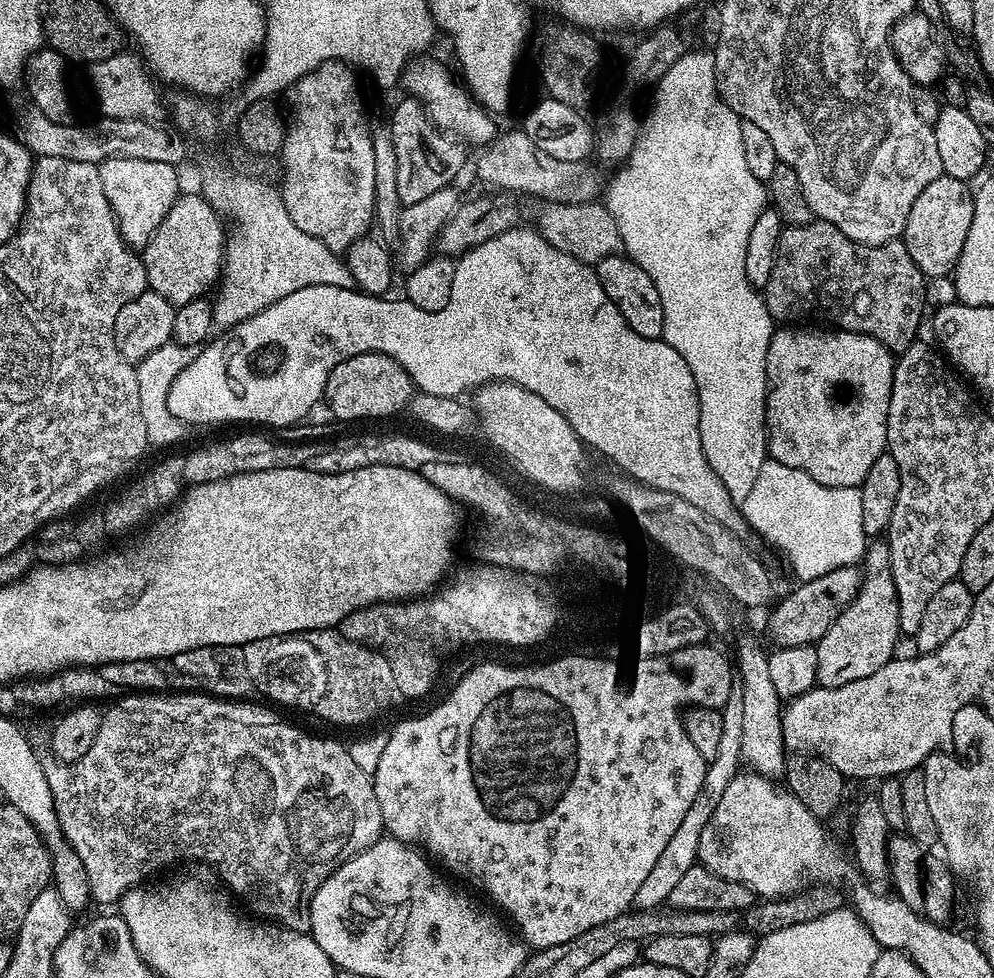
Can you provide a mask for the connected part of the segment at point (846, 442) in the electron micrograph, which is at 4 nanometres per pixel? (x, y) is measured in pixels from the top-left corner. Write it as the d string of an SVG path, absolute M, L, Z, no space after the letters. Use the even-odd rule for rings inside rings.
M780 326L775 329L770 338L770 346L766 350L766 378L770 385L768 401L766 402L766 414L764 415L764 428L768 432L767 455L773 460L782 462L782 466L790 466L802 470L810 478L822 486L831 488L860 488L870 466L878 457L886 452L888 439L886 438L886 422L890 410L890 394L892 393L892 370L894 367L893 353L882 342L878 342L869 336L863 336L857 332L845 332L843 330L829 330L824 326L812 326L816 328L804 328L808 326Z

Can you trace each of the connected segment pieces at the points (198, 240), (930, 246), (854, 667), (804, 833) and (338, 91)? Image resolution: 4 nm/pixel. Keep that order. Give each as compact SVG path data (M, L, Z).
M185 191L176 197L174 206L170 206L170 214L162 218L162 226L154 230L150 242L142 249L144 269L148 275L148 287L151 291L162 294L174 306L191 304L199 301L208 291L217 287L222 276L225 263L226 235L224 224L219 212L212 208L210 202L204 200L200 194Z
M941 174L918 194L914 206L910 206L902 239L910 258L914 258L918 270L922 270L926 278L955 273L973 218L974 192L965 181Z
M872 542L867 545L862 557L860 589L854 602L850 602L850 606L846 606L846 610L842 614L838 614L834 626L830 626L830 630L826 630L826 634L822 634L822 638L817 640L814 645L818 654L817 685L822 688L837 688L846 686L850 682L858 682L858 678L870 678L870 674L874 674L874 670L882 670L882 666L886 666L888 661L893 659L895 652L892 651L896 648L896 639L901 639L901 636L898 622L898 598L894 590L890 550L887 543Z
M740 770L723 793L713 817L706 822L698 843L697 857L703 867L730 882L746 886L764 900L794 896L809 886L831 881L828 879L836 872L836 848L828 841L820 824L823 824L821 817L810 814L810 810L806 810L806 806L802 806L787 787L751 770Z
M326 60L322 66L318 66L314 69L310 74L306 74L301 80L297 80L294 87L287 93L286 98L288 98L288 104L292 107L292 120L291 116L290 119L287 121L286 124L286 131L284 133L284 144L280 148L278 153L278 160L281 160L284 163L284 181L281 184L278 184L278 191L281 196L282 202L285 203L286 211L290 214L290 217L294 220L294 225L298 226L299 230L305 231L308 235L313 235L314 238L320 239L321 242L325 244L326 247L330 249L330 251L337 253L337 254L344 254L348 251L348 248L351 247L356 240L361 237L367 237L369 235L370 230L368 227L373 227L374 224L374 217L376 214L376 207L374 206L374 142L372 141L372 137L374 135L374 127L372 128L372 124L368 121L368 112L364 109L364 96L360 93L360 84L356 81L357 73L353 71L349 65L345 64L343 60Z

